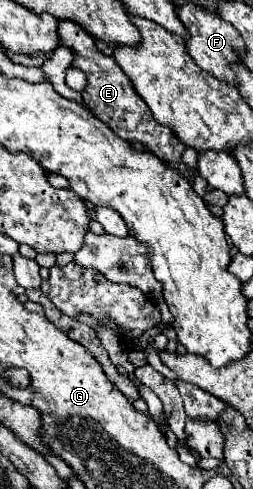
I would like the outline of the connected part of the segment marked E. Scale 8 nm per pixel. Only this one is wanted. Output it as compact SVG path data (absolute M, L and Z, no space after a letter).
M59 21L59 43L73 51L75 59L71 65L79 67L87 75L87 89L83 93L83 99L95 117L107 123L121 139L141 141L143 145L149 147L153 155L157 155L163 161L173 163L181 159L185 145L175 137L175 131L167 129L165 125L159 125L151 117L151 109L147 109L147 103L133 89L129 77L121 71L121 67L115 63L112 56L103 55L95 47L95 39L89 37L85 29L79 29L79 25L75 25L73 21Z

